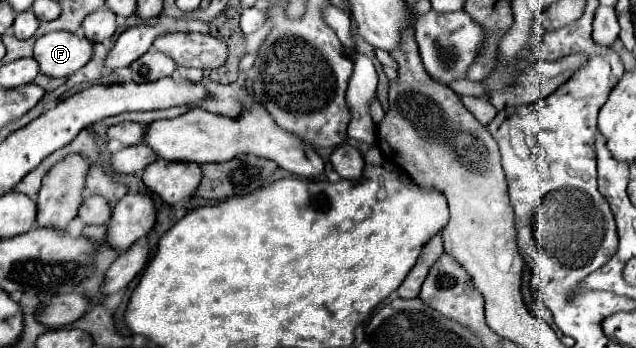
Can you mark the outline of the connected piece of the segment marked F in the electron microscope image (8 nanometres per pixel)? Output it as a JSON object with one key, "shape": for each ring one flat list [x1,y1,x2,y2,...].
{"shape":[[49,32,35,42,35,54,33,58,39,64,39,72,51,78,67,78,75,74,81,66,85,66,93,56,93,44,85,40,83,36,71,34,71,32]]}

